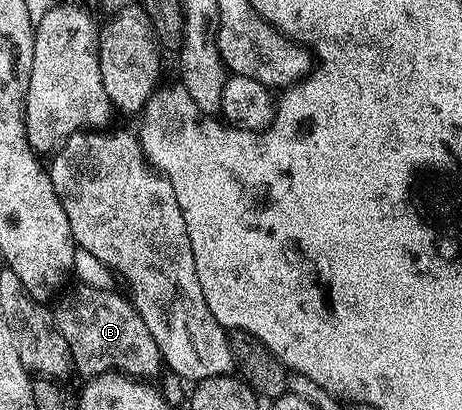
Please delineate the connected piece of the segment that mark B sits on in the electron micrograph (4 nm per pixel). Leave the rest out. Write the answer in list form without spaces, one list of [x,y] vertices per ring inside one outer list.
[[[76,284],[57,305],[53,316],[56,329],[67,343],[72,368],[85,379],[116,372],[132,379],[148,379],[163,369],[164,359],[151,331],[132,302],[113,289],[95,289]]]

